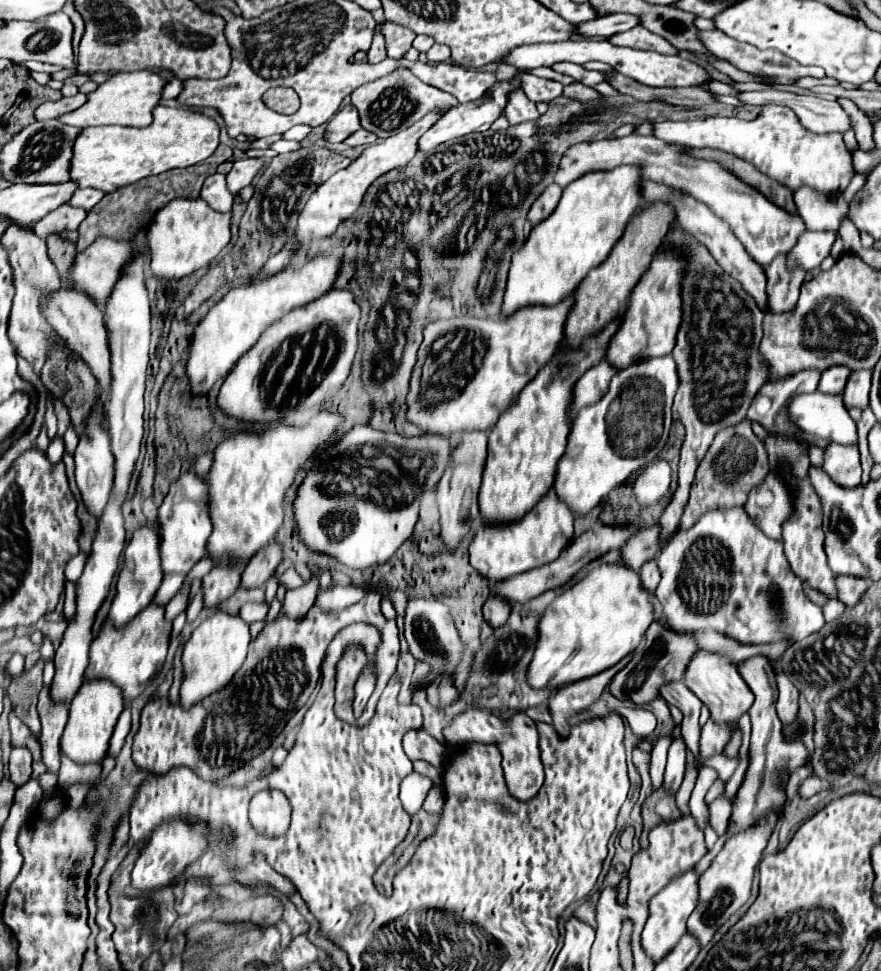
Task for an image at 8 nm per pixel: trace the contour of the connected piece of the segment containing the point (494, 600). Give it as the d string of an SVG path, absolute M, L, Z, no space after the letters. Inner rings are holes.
M492 595L486 599L482 613L484 613L484 619L488 621L490 627L494 627L494 629L502 627L506 623L506 619L510 617L510 603L500 595Z

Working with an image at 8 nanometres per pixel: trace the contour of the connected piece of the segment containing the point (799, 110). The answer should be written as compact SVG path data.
M774 87L762 89L762 91L744 91L738 93L740 103L744 105L786 105L790 107L800 123L810 129L812 133L846 133L852 129L848 113L836 103L836 101L826 101L818 99L816 95L796 95L788 91L780 91Z

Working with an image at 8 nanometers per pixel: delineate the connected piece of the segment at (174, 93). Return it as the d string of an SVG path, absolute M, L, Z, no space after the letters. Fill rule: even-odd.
M172 79L172 81L164 87L164 95L162 95L162 99L176 99L176 97L182 93L182 89L184 89L182 81Z

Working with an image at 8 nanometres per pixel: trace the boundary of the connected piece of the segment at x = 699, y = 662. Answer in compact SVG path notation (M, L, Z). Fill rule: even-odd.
M698 649L698 653L690 659L686 673L684 673L688 689L708 707L712 721L726 721L726 723L738 723L740 715L752 707L754 695L750 693L750 687L742 681L738 673L738 665L734 665L728 657L720 653L710 653L704 649Z

